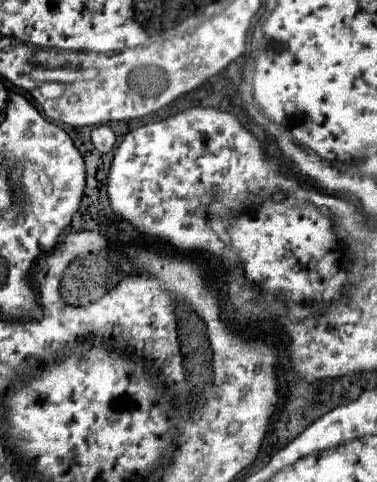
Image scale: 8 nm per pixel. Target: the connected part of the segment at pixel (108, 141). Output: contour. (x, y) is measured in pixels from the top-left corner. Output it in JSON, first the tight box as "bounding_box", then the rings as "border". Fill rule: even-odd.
{"bounding_box":[91,125,115,153],"border":[[[101,125],[101,127],[93,129],[91,137],[93,137],[93,145],[99,153],[109,153],[115,145],[115,133],[107,125]]]}

